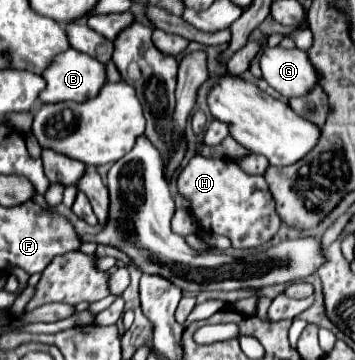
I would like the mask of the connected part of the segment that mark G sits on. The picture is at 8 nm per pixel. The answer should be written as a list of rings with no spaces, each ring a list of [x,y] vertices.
[[[266,47],[258,65],[264,81],[288,99],[306,95],[314,85],[318,85],[318,73],[310,65],[308,55],[296,47]]]

